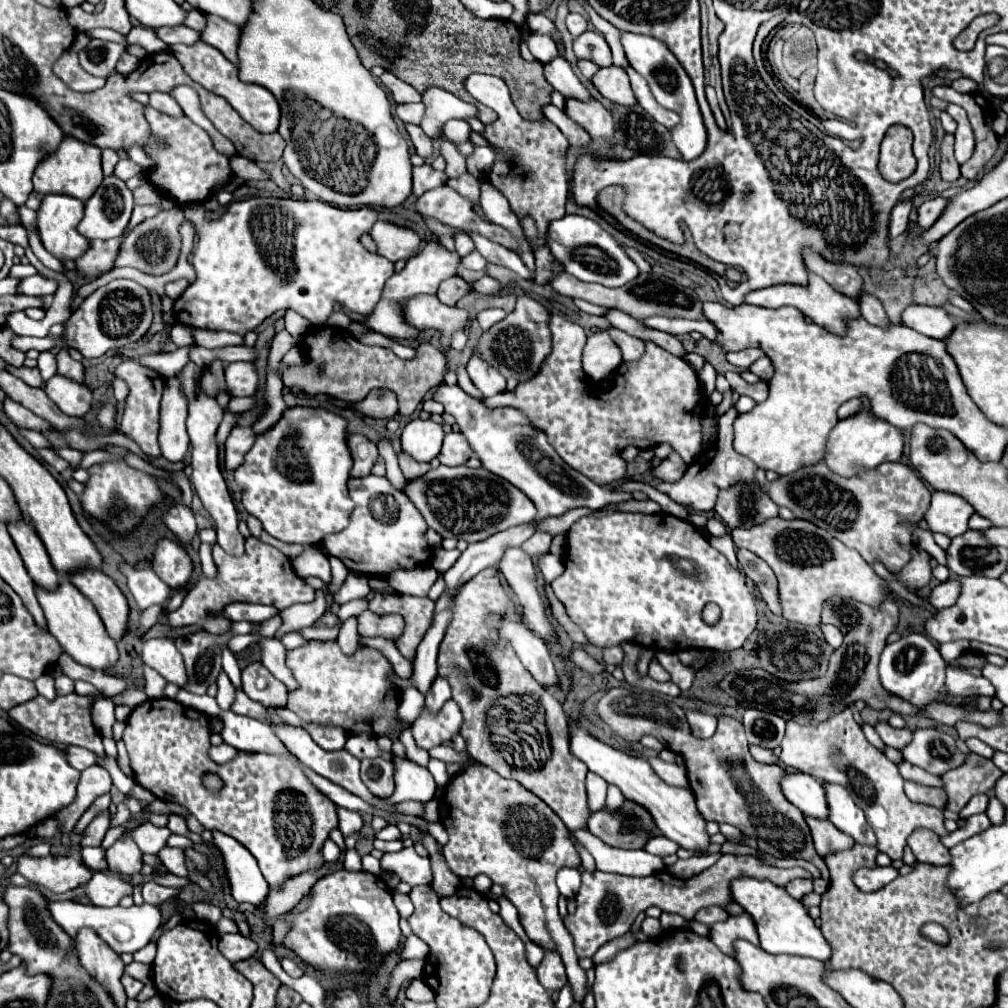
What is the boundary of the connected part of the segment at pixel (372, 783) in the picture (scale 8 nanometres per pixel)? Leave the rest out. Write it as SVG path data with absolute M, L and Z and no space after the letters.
M376 757L376 759L362 759L360 775L364 785L376 797L390 797L394 793L394 777L392 777L392 763Z

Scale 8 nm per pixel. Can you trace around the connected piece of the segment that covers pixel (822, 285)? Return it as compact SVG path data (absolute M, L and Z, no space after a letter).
M810 273L808 277L808 287L796 287L796 285L780 285L780 287L766 287L760 291L752 291L750 295L746 295L746 303L752 305L760 305L760 307L782 307L782 305L792 305L796 309L800 309L806 317L810 317L816 325L824 327L830 333L838 333L838 335L846 335L846 327L850 323L850 319L858 319L860 317L860 307L858 303L854 303L852 299L848 299L846 295L834 291L822 277Z

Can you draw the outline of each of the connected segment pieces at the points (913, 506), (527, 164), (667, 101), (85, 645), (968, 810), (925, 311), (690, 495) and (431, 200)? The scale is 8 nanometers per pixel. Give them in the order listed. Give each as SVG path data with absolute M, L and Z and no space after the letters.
M820 461L818 465L802 467L790 475L782 475L772 481L770 499L780 507L788 507L796 517L808 519L814 525L830 531L844 545L856 549L868 563L872 563L872 559L880 559L888 571L898 571L910 559L908 547L912 545L910 529L904 527L902 521L910 521L912 525L916 525L922 519L930 505L930 491L924 481L916 477L914 469L904 463L882 463L874 469L858 471L858 475L854 477L840 477L826 467L826 461Z
M474 73L466 79L464 87L478 103L484 103L486 107L498 113L498 119L486 127L484 137L492 145L502 149L502 155L496 155L496 163L486 175L486 179L494 183L506 195L512 211L518 217L522 215L534 217L538 225L538 233L540 233L538 243L544 245L544 235L546 235L550 221L560 219L566 213L564 211L566 193L568 193L568 183L564 175L564 153L568 149L566 137L548 119L544 121L522 119L510 99L506 83L500 77Z
M622 33L622 45L626 51L626 57L630 61L630 65L648 81L654 99L666 107L672 109L680 115L680 123L672 129L672 139L676 143L676 147L682 153L682 159L692 161L698 155L702 155L702 151L706 149L708 143L708 133L704 127L704 119L694 95L694 87L690 77L686 75L686 71L682 69L682 65L678 63L678 59L668 51L668 47L654 39L654 37L646 37L646 35L636 35L636 33Z
M62 579L56 591L44 591L42 587L36 587L36 595L48 619L48 631L74 661L98 671L110 671L118 663L116 643L108 637L102 619L94 611L94 605L70 581Z
M974 795L970 799L970 803L960 811L960 817L962 819L968 819L974 813L984 813L986 811L986 805L988 805L988 795Z
M910 305L902 313L904 325L910 329L934 337L934 339L946 339L954 331L956 323L954 319L942 309L942 307L932 307L932 305Z
M732 407L730 411L726 411L722 417L720 417L720 431L718 431L718 439L712 447L704 449L698 457L698 461L694 461L692 465L688 465L684 477L676 483L658 483L656 489L666 493L672 501L680 503L680 505L686 505L686 507L692 507L694 511L712 511L714 505L716 505L716 497L722 489L726 487L732 487L734 483L756 483L756 465L746 459L744 455L736 453L734 447L732 447L732 439L734 439L734 433L732 433L732 423L734 419L738 417L738 411Z
M446 184L430 189L422 197L418 197L415 210L423 217L434 217L446 225L460 227L464 231L476 231L488 239L494 239L494 243L518 251L516 239L506 229L482 221L474 213L472 203Z

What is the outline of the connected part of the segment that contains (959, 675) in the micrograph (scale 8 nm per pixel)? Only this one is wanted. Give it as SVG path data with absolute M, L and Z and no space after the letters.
M948 665L946 671L948 671L946 695L950 695L950 699L954 699L954 695L958 695L958 697L972 697L972 695L992 697L994 695L994 687L988 679L958 671L958 669L954 669L954 665Z

